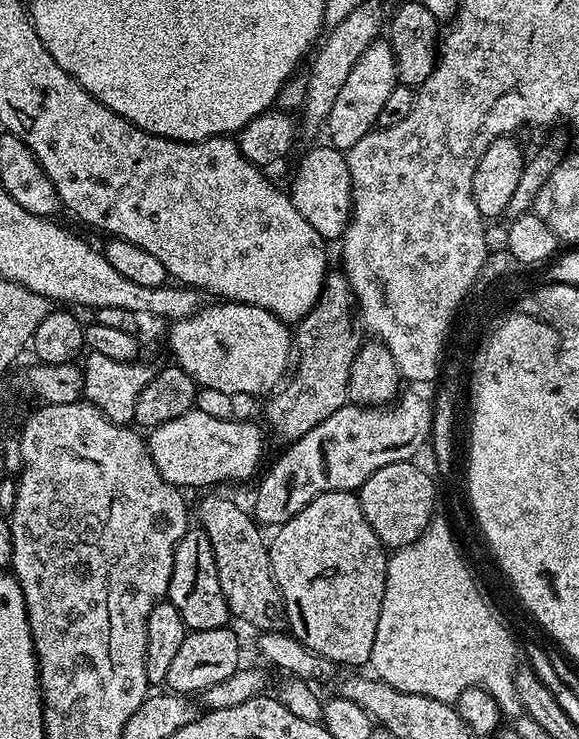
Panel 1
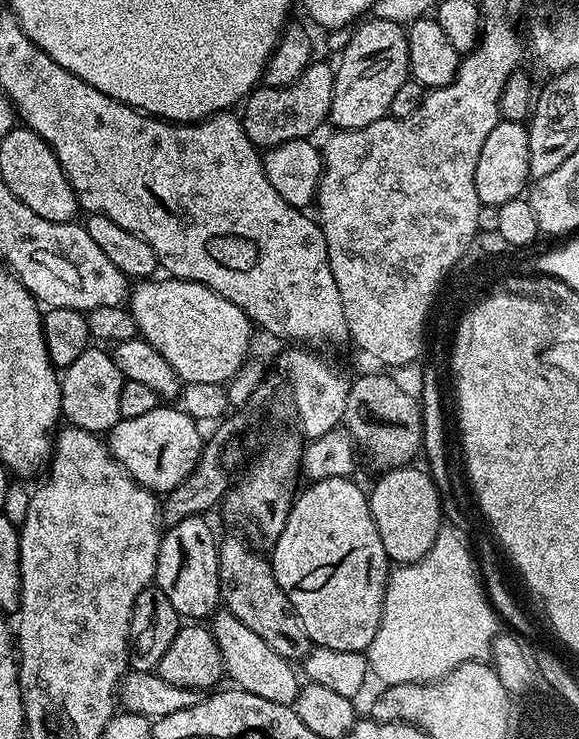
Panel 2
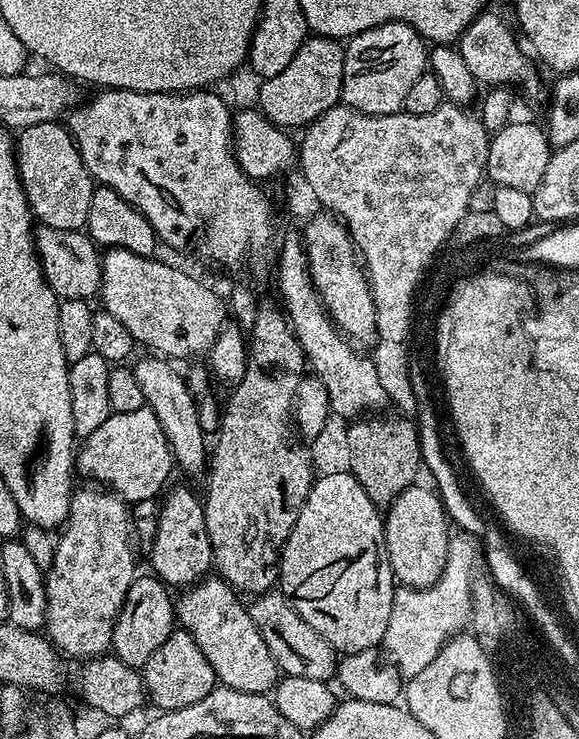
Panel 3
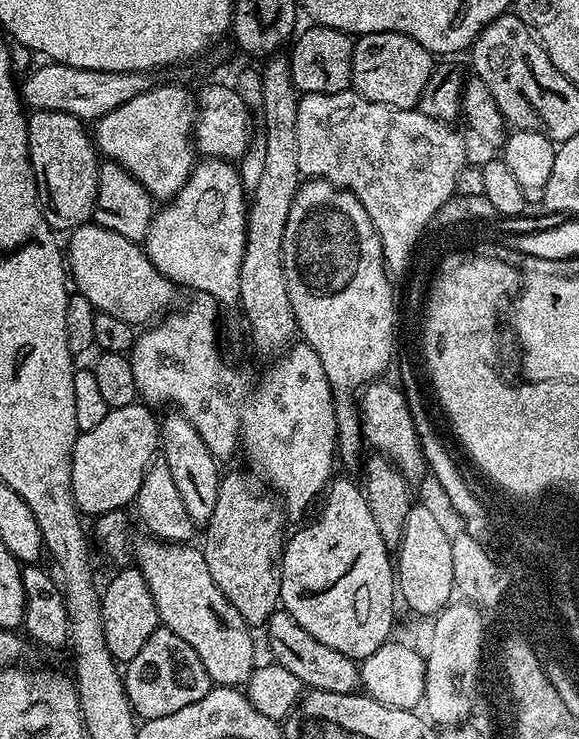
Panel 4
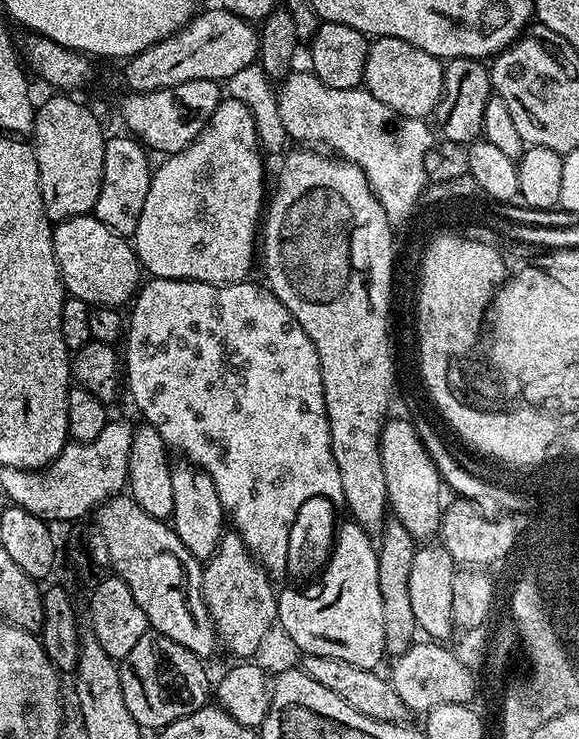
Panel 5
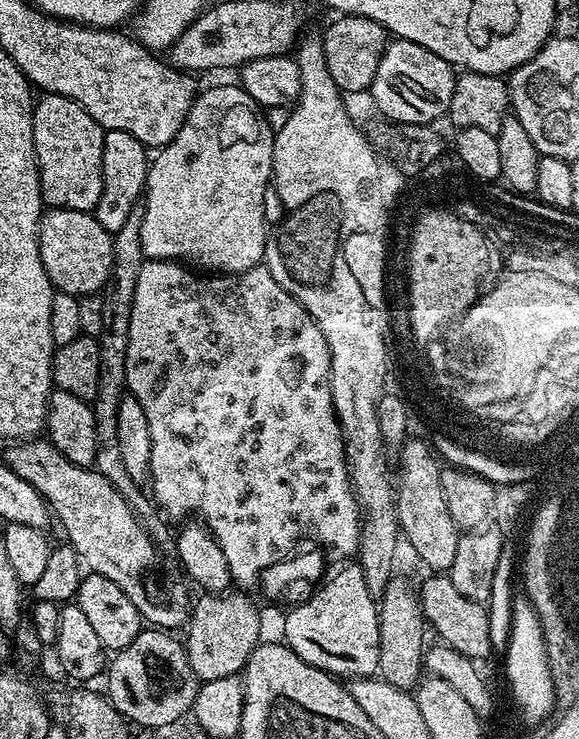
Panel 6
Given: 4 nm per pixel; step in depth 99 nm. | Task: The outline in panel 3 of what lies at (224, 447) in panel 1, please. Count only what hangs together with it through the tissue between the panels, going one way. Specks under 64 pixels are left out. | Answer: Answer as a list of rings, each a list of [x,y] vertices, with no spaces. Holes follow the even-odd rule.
[[[147,406],[138,410],[129,410],[126,414],[113,412],[106,418],[106,422],[102,422],[102,426],[98,426],[98,430],[94,430],[94,434],[83,437],[75,453],[74,464],[79,475],[81,472],[82,475],[89,476],[92,479],[89,481],[115,492],[121,500],[132,506],[146,499],[156,500],[169,483],[168,475],[174,472],[172,451],[166,442],[166,434],[162,434],[158,418]]]

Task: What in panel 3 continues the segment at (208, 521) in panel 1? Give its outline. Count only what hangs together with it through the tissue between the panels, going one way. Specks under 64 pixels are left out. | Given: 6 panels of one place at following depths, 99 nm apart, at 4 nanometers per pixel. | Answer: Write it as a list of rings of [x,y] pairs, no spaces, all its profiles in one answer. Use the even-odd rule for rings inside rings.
[[[261,592],[253,600],[256,601],[247,605],[250,618],[254,618],[254,626],[258,626],[258,634],[262,634],[266,650],[270,650],[277,669],[284,676],[328,682],[337,675],[336,649],[330,646],[330,642],[326,642],[326,638],[322,638],[322,634],[318,634],[318,630],[314,630],[314,626],[310,626],[310,622],[306,622],[292,609],[283,592]]]

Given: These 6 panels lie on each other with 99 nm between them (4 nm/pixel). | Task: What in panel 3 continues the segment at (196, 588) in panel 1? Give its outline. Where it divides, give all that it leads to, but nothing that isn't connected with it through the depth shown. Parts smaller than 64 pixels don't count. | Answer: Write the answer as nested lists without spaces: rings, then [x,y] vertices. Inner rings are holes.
[[[169,487],[159,501],[157,533],[150,549],[152,568],[157,580],[176,590],[200,583],[213,571],[210,534],[206,534],[206,518],[201,497],[188,488]]]

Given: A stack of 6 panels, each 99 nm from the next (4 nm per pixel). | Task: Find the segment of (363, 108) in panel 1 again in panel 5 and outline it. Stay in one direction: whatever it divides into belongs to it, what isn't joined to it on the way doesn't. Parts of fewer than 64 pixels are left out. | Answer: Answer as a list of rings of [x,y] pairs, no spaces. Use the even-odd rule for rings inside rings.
[[[378,36],[368,45],[362,84],[370,94],[374,94],[374,98],[378,98],[378,102],[386,102],[386,106],[390,106],[390,110],[394,110],[398,115],[428,118],[431,117],[431,112],[437,111],[440,96],[444,93],[444,64],[440,57],[426,54],[426,50],[418,50],[418,46],[402,42],[402,38]]]

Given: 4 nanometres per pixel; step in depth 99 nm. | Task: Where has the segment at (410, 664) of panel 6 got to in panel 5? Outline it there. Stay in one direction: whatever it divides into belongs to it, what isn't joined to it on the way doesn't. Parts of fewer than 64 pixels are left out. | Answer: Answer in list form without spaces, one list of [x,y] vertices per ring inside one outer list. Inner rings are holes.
[[[389,518],[384,522],[384,529],[378,533],[378,586],[382,590],[382,618],[384,619],[384,643],[385,653],[395,658],[402,655],[414,643],[417,635],[414,609],[410,606],[410,565],[414,562],[414,554],[418,547],[417,541],[413,540],[410,530],[402,526],[395,518]]]

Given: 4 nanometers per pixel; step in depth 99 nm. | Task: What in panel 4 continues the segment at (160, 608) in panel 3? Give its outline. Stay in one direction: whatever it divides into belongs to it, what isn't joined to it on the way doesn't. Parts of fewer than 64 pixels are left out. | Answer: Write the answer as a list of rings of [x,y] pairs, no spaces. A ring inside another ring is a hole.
[[[121,567],[116,573],[117,576],[108,585],[103,585],[100,594],[102,630],[110,654],[118,662],[127,662],[134,658],[134,654],[138,654],[138,650],[142,650],[146,638],[150,638],[150,634],[161,627],[161,622],[150,594],[150,586],[146,586],[146,578],[142,578],[139,568]]]

